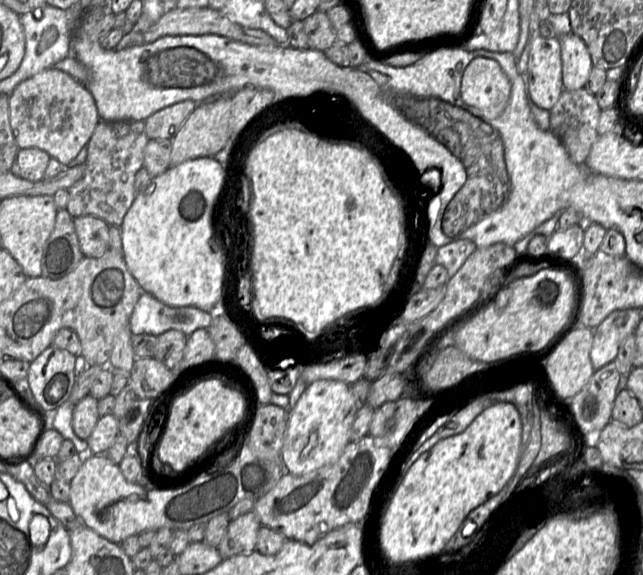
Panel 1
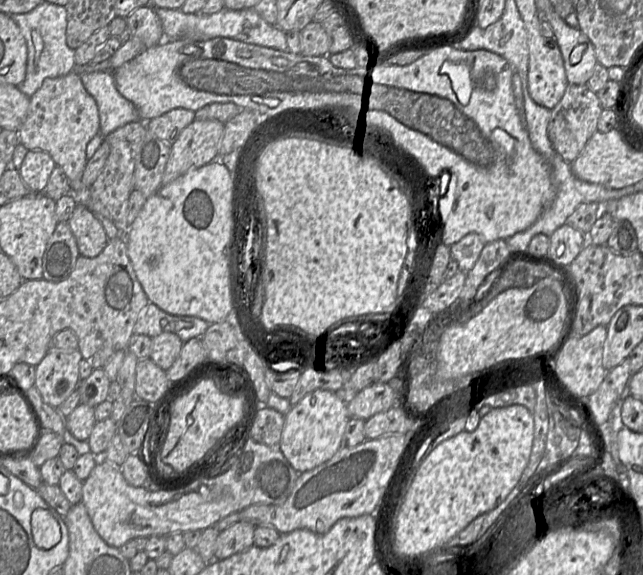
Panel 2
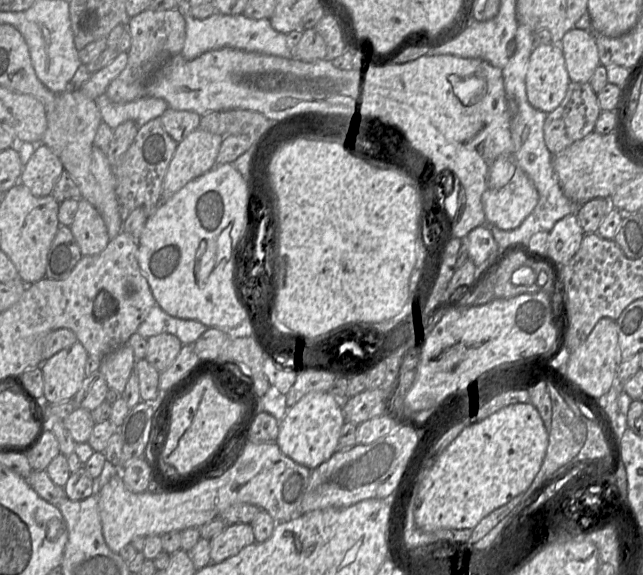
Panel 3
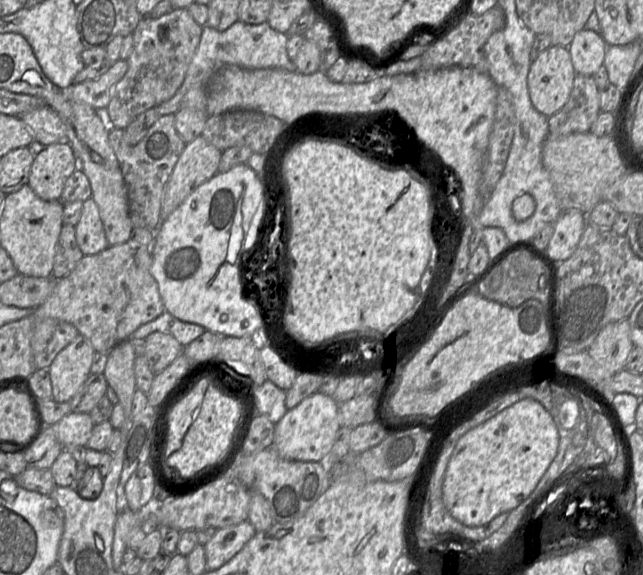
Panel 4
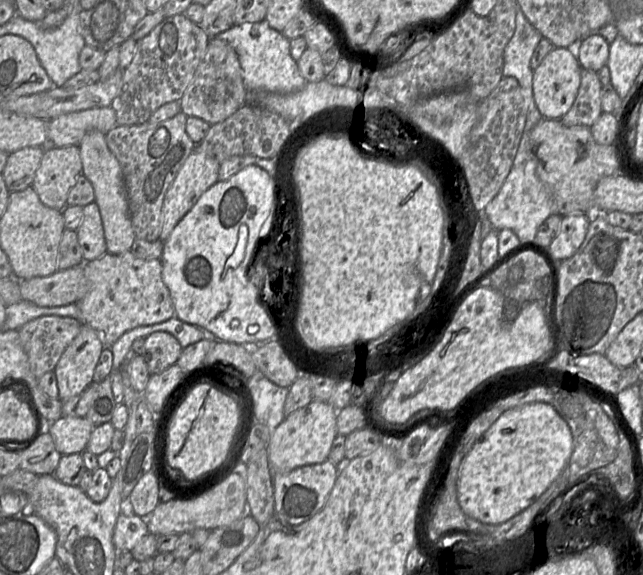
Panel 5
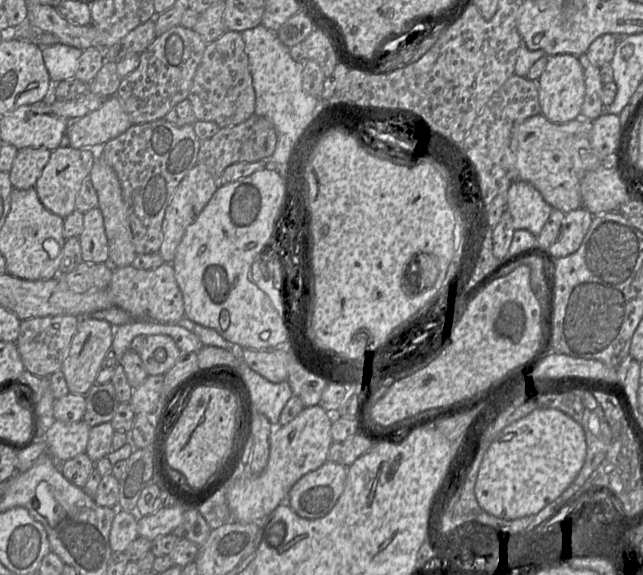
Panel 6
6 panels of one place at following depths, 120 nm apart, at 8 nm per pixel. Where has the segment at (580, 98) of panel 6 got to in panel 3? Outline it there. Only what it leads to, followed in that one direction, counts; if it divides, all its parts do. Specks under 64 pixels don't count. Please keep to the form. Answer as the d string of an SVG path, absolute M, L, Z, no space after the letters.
M551 42L535 46L526 74L529 103L548 114L560 105L569 84L570 78L560 45Z

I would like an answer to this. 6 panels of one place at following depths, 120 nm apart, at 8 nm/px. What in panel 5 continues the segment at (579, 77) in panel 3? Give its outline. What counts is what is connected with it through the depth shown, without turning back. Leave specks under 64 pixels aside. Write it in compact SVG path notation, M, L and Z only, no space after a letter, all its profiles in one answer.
M597 32L582 38L574 47L581 68L598 71L609 57L609 43Z

